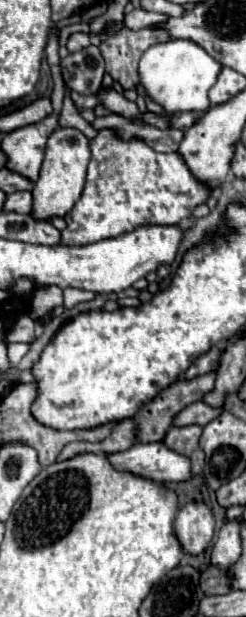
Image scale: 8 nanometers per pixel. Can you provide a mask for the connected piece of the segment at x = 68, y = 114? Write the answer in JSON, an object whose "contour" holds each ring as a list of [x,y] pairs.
{"contour":[[[66,86],[66,102],[64,102],[64,108],[62,108],[62,114],[60,114],[58,124],[60,124],[62,128],[76,128],[76,130],[80,130],[86,138],[94,138],[96,130],[94,130],[84,118],[80,118],[80,112],[78,112],[78,108],[74,106],[74,102],[68,98],[68,92],[70,92],[70,88]]]}

